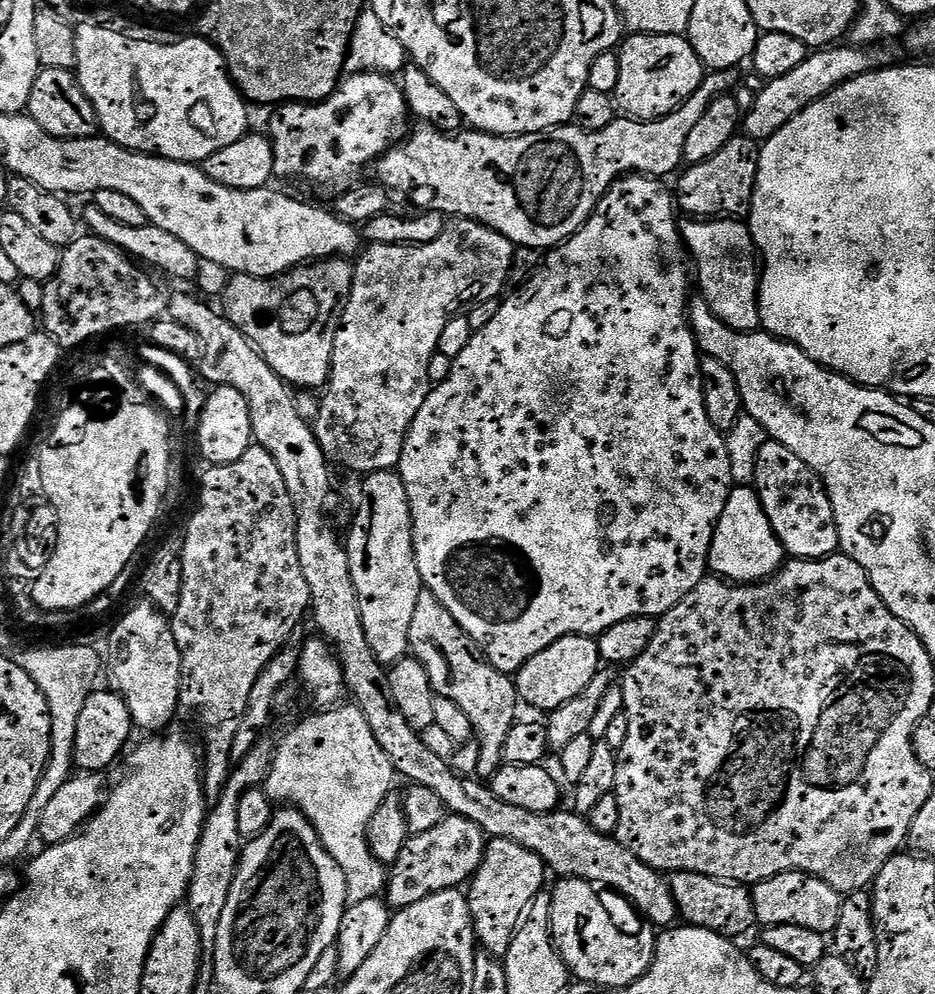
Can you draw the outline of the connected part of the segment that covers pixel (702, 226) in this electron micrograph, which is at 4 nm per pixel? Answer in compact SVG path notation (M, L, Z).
M692 218L682 228L682 235L687 251L694 261L694 268L700 272L718 273L714 280L720 284L720 294L708 294L708 305L712 307L713 314L719 320L740 330L754 320L754 310L760 306L760 277L761 269L758 267L758 249L752 238L752 229L743 219L740 218Z

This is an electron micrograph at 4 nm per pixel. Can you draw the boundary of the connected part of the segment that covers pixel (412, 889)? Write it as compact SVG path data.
M445 815L434 830L426 830L426 834L409 835L402 846L402 854L390 865L388 883L386 885L386 903L389 909L399 910L406 906L414 906L414 902L422 902L422 898L430 898L430 894L438 894L447 888L460 888L473 875L472 851L476 844L472 841L474 826L461 816Z

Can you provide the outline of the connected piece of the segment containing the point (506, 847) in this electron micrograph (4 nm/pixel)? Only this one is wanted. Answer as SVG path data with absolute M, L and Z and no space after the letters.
M489 839L487 843L484 861L481 864L479 861L470 880L472 889L467 889L466 895L479 947L489 956L502 958L510 950L510 942L536 901L536 895L545 891L546 866L538 854L526 850L526 846L518 846L518 842Z

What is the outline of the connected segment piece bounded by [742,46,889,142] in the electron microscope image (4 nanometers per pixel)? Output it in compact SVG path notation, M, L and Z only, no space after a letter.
M829 46L813 51L802 62L802 66L790 70L790 74L782 74L782 78L767 81L764 89L756 96L748 117L743 117L742 128L747 135L757 142L769 140L782 126L791 122L798 113L806 110L814 102L829 96L841 84L850 82L861 76L863 72L871 72L889 63L888 56L880 46Z

